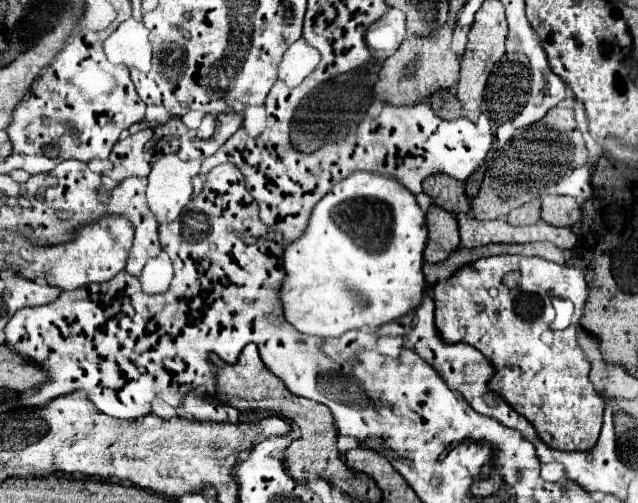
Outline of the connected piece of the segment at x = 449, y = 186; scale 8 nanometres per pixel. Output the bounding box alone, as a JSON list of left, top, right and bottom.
[423,174,469,214]

